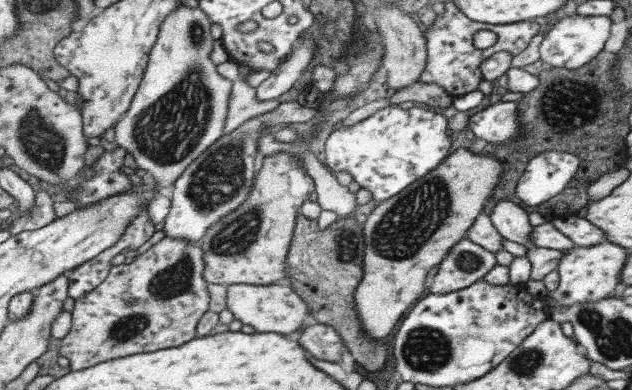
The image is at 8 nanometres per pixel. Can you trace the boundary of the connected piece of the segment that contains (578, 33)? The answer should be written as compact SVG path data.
M578 16L555 20L550 31L541 40L539 60L556 68L580 68L602 51L609 38L611 21L609 16Z

